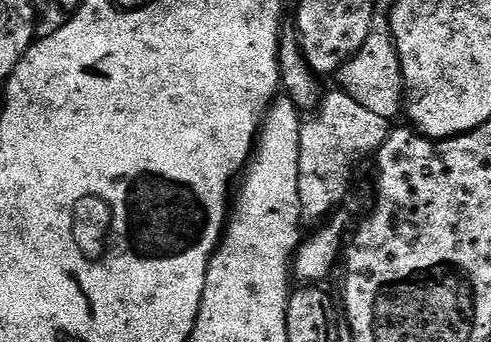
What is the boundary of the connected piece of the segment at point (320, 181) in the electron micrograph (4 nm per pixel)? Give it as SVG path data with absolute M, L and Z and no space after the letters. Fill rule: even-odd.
M341 89L342 91L332 91L330 90L323 96L317 111L310 121L305 120L302 125L301 135L300 135L300 164L297 165L297 191L300 193L300 205L301 205L301 219L302 224L305 228L313 229L319 226L336 208L334 208L340 201L344 200L349 189L350 183L352 181L352 175L356 165L359 163L360 159L364 156L373 156L377 154L379 148L384 145L384 141L388 139L391 132L393 131L394 125L393 122L381 116L377 116L372 109L368 109L363 100L358 100L352 98L350 93L347 90Z

